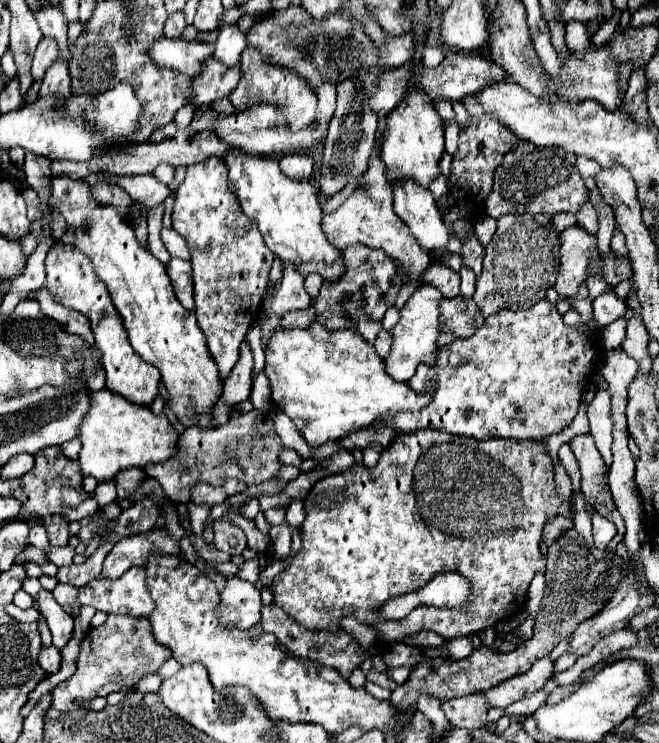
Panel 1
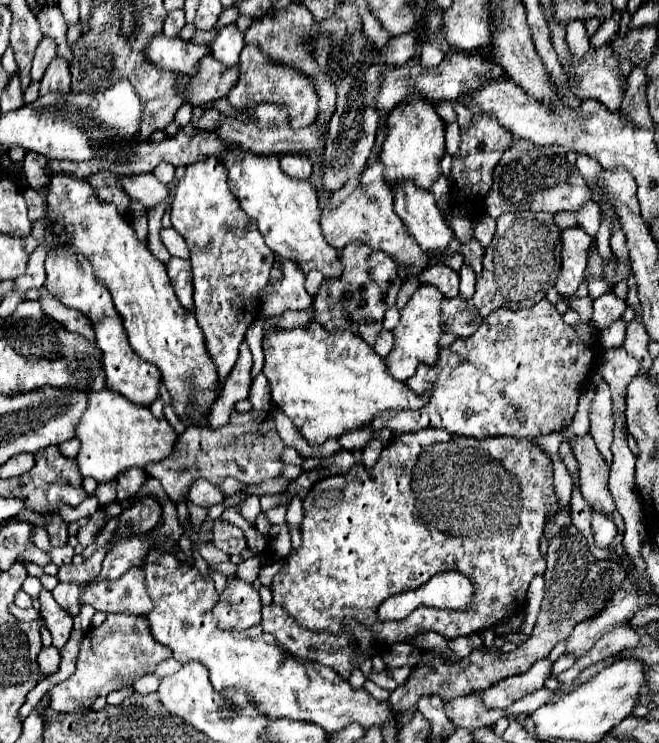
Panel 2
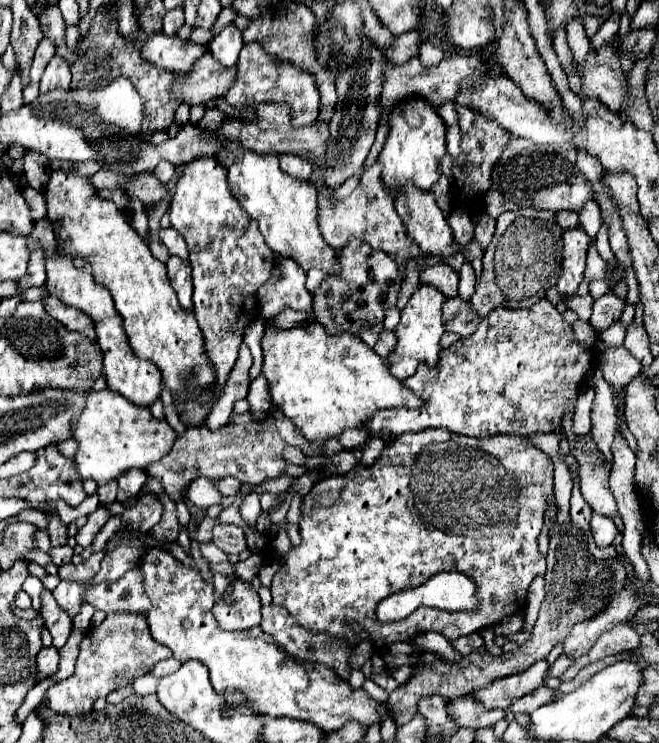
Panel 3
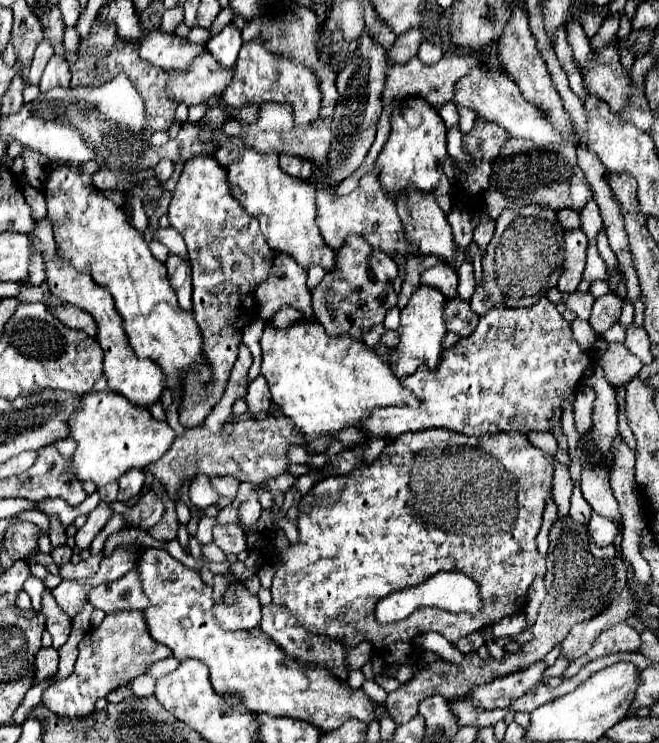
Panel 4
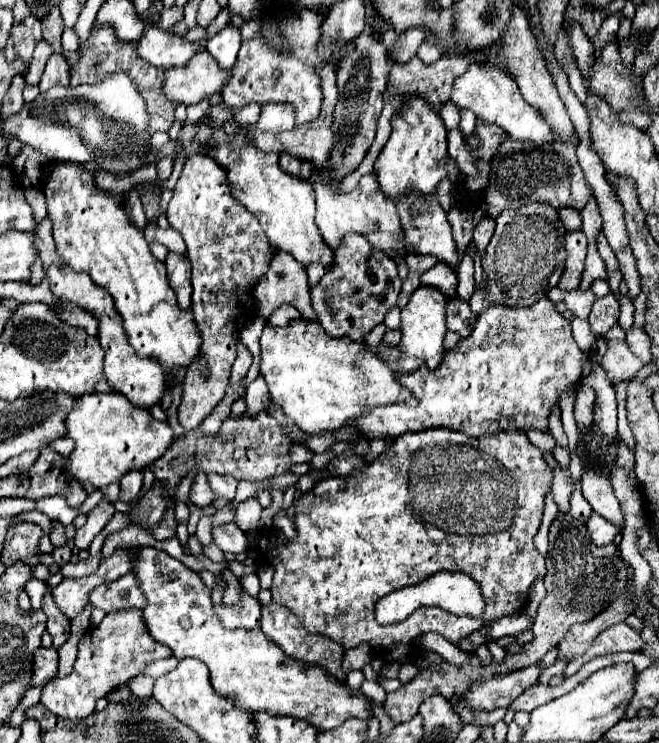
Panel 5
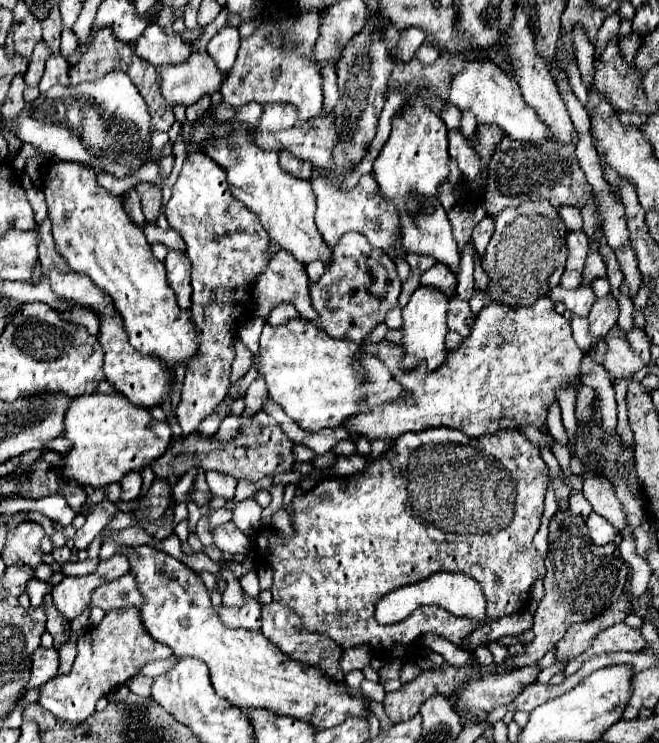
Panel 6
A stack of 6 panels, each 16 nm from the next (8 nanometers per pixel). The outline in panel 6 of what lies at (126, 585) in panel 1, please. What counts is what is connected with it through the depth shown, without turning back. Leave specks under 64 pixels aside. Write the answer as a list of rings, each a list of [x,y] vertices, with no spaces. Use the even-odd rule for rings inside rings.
[[[126,574],[114,582],[98,586],[92,592],[90,600],[92,600],[92,606],[102,608],[104,612],[128,608],[128,606],[140,608],[144,604],[144,598],[142,598],[138,584],[136,584],[136,578],[132,574]]]

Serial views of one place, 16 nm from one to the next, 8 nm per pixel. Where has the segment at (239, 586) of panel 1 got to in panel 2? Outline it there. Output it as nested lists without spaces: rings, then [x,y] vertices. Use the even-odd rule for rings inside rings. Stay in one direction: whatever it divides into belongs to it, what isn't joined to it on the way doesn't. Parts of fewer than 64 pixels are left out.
[[[230,578],[216,610],[220,610],[218,620],[222,628],[256,626],[260,624],[260,594],[250,582]]]

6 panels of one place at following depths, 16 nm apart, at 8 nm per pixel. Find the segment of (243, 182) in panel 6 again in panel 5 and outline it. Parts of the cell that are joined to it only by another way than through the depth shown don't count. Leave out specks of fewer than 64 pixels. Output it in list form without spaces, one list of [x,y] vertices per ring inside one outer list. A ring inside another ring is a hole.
[[[206,118],[196,122],[196,126],[198,126],[196,140],[212,146],[208,156],[212,156],[228,172],[228,184],[232,196],[238,202],[242,202],[242,206],[260,220],[268,244],[276,250],[288,252],[304,268],[308,268],[312,262],[318,262],[328,270],[334,260],[334,250],[330,250],[328,244],[322,240],[320,230],[316,228],[314,222],[316,196],[314,196],[312,182],[284,174],[282,168],[278,166],[276,152],[270,154],[260,152],[258,148],[250,146],[242,134],[228,136],[224,132],[216,132],[208,126]]]

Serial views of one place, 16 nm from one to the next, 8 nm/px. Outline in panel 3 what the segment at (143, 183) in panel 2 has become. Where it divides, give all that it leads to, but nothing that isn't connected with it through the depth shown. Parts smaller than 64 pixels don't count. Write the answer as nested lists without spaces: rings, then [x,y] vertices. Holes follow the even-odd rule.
[[[144,174],[132,180],[124,180],[124,186],[130,198],[138,198],[144,206],[154,206],[168,194],[168,188],[154,174]]]

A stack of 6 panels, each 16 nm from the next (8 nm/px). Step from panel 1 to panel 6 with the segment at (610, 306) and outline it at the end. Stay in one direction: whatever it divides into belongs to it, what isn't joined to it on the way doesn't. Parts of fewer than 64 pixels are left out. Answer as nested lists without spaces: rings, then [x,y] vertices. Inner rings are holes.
[[[608,294],[608,296],[604,296],[604,298],[598,298],[598,300],[594,302],[594,306],[592,306],[590,316],[588,316],[588,320],[592,322],[592,324],[590,324],[590,334],[592,334],[596,340],[604,338],[604,336],[608,334],[608,330],[616,324],[618,314],[620,314],[618,302],[616,302],[616,298],[614,298],[612,294]]]

